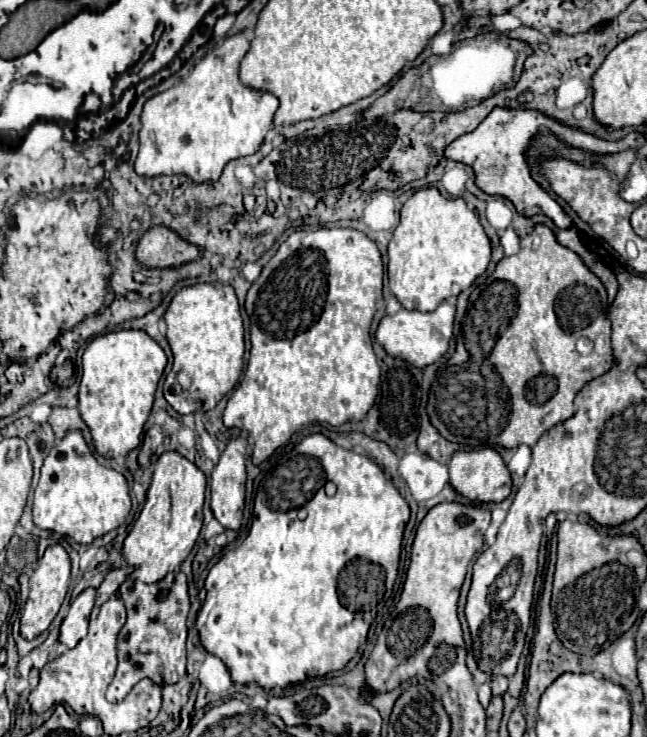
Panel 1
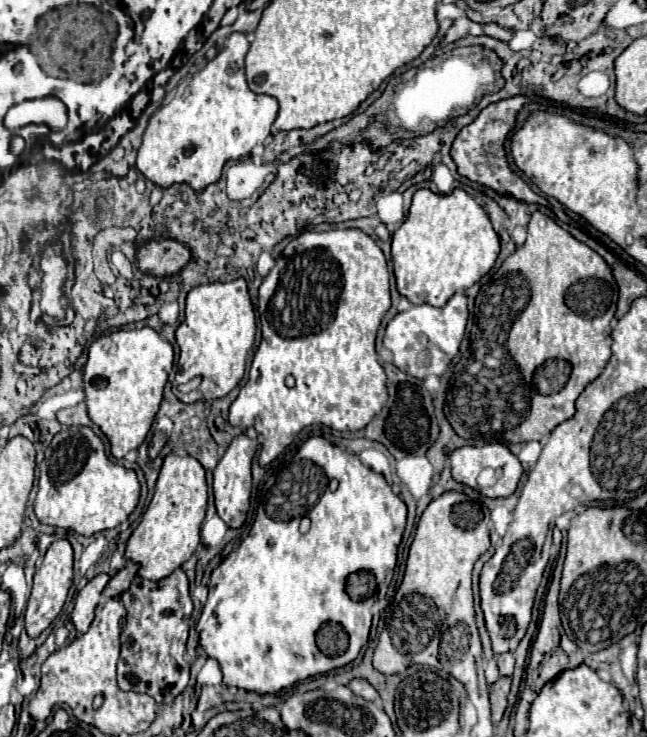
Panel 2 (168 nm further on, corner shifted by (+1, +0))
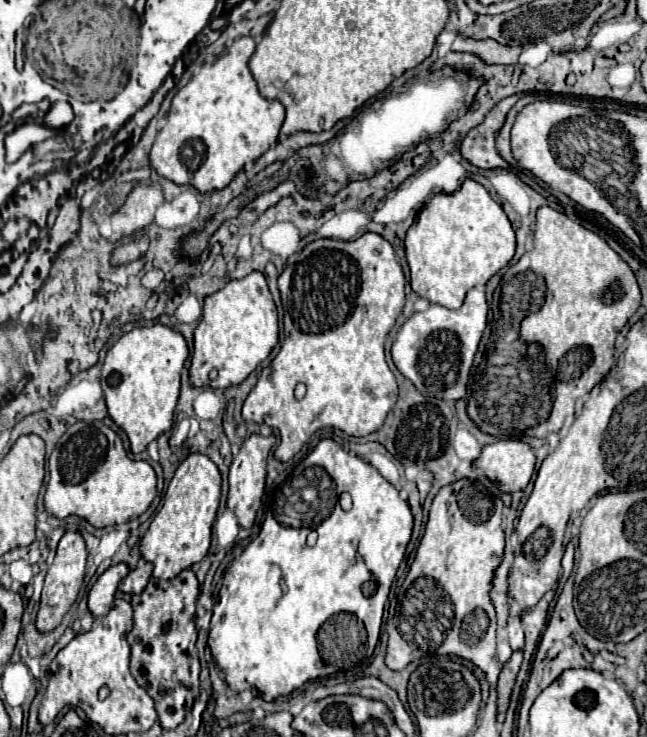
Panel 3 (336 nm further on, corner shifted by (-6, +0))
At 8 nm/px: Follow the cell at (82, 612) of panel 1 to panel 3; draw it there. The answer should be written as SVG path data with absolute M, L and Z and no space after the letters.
M115 564L97 578L87 596L87 606L93 618L103 618L109 612L117 592L117 584L127 576L127 572L129 572L127 564Z

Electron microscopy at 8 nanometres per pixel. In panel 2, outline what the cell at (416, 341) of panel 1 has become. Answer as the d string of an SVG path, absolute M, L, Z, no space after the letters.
M456 292L442 308L420 304L420 306L412 306L406 312L396 314L394 320L390 320L386 326L384 346L392 352L392 362L402 372L420 380L428 376L440 378L446 372L452 358L458 354L460 342L466 332L466 322L468 322L466 294Z

